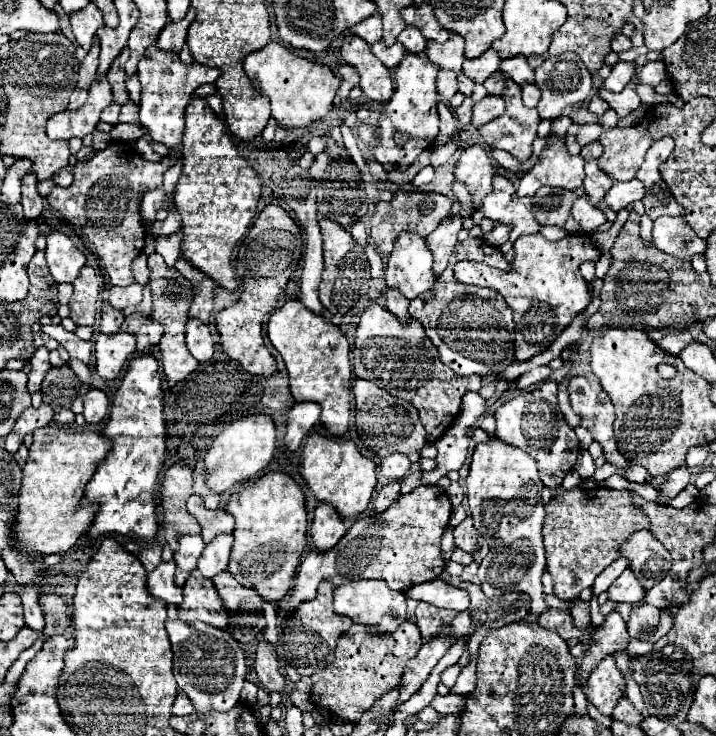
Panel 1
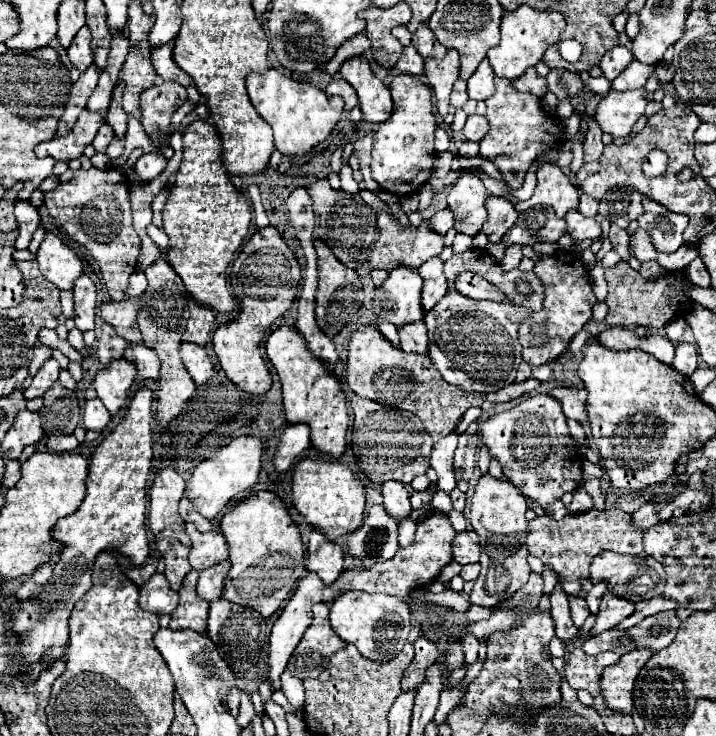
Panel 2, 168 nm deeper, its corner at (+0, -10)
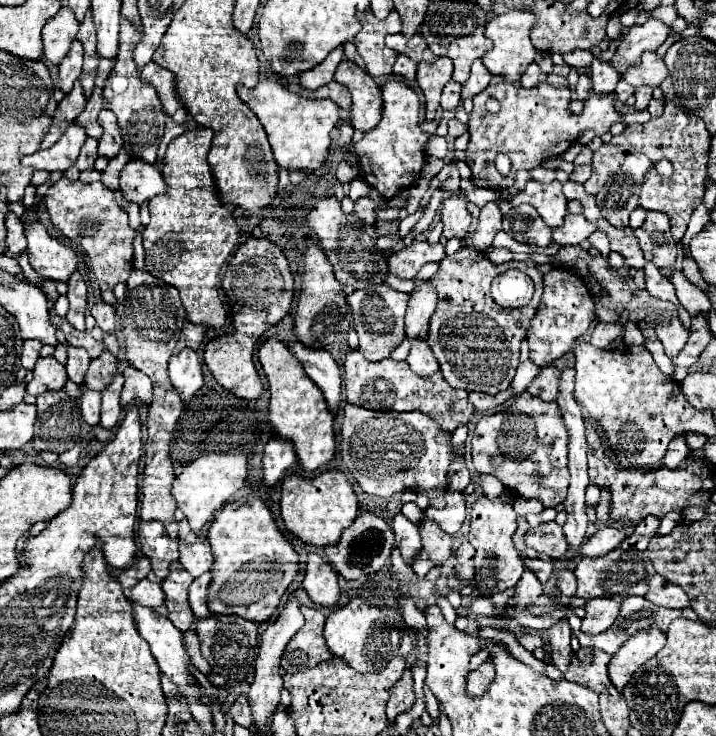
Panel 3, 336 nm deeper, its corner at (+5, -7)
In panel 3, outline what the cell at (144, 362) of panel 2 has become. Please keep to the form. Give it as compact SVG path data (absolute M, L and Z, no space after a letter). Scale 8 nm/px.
M127 367L123 371L123 377L125 377L125 385L123 385L123 393L121 393L121 407L129 407L129 405L139 405L139 403L133 403L133 401L141 401L143 405L149 405L151 403L151 379L137 371L135 367Z

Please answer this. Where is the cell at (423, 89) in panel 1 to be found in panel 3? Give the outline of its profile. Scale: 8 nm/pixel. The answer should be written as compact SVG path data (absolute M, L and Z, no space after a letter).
M387 81L381 87L383 93L383 115L375 129L365 133L355 145L353 153L359 159L359 171L363 179L383 197L391 199L399 191L409 189L421 175L421 167L425 165L423 143L427 141L427 133L419 127L419 97L417 93L399 81Z

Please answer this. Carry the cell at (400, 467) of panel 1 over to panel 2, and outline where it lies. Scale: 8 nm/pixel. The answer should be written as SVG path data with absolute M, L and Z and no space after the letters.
M388 480L382 484L382 496L384 496L384 504L390 516L394 516L396 520L402 520L404 516L408 516L412 512L410 508L410 492L402 482L396 480Z

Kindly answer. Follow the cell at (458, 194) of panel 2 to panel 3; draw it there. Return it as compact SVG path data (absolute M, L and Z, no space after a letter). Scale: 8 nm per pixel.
M459 193L441 205L441 221L443 221L443 237L463 239L471 225L471 215L467 211L467 195Z

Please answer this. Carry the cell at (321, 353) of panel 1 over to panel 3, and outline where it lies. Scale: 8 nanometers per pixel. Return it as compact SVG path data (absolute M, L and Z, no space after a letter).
M269 339L259 347L259 363L269 381L269 423L281 439L293 441L297 459L305 471L317 471L335 455L333 415L329 413L323 393L305 377L301 363L293 357L291 349L281 341Z

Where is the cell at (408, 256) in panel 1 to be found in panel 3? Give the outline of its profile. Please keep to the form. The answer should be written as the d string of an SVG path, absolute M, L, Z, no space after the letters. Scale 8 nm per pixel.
M387 283L375 285L371 289L359 289L347 295L347 305L351 309L353 327L359 335L359 351L369 361L383 361L391 355L395 347L399 347L405 339L405 309L409 295L393 291Z

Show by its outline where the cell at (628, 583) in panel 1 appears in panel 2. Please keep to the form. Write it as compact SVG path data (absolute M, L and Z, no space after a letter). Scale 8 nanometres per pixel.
M606 592L600 604L598 620L592 628L592 634L600 634L604 630L614 628L620 620L628 618L634 612L634 604L630 600L622 600L620 596L614 596L612 592Z

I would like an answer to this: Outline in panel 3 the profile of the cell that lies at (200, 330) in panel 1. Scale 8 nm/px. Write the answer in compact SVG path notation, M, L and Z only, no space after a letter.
M183 349L169 359L169 379L183 401L191 399L203 385L203 371L199 355L193 349Z

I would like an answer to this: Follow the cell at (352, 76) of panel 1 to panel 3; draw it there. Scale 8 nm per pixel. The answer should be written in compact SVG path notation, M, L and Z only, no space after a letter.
M331 81L323 87L319 87L315 93L315 99L331 99L335 101L341 109L349 109L351 107L351 97L349 97L349 91L345 91L345 87L337 81Z

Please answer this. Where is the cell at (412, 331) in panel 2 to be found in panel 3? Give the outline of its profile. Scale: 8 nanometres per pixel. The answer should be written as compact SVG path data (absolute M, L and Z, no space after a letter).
M411 339L411 351L407 363L413 369L413 373L417 373L417 377L431 377L431 373L439 371L439 363L433 357L433 351L429 349L427 341Z

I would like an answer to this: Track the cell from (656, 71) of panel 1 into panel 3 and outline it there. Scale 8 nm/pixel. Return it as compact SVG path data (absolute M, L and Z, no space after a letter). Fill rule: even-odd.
M493 77L489 87L473 97L473 111L469 115L469 145L465 149L465 163L471 169L471 181L475 187L503 187L509 183L511 175L501 175L495 169L495 155L505 153L511 159L511 173L519 169L533 169L539 167L543 161L551 157L559 157L577 141L577 137L593 129L597 135L609 131L613 123L621 119L621 113L615 109L617 95L593 95L587 99L585 109L579 115L567 113L567 103L570 103L570 88L567 85L551 85L541 83L533 89L525 89L519 81L511 83L503 77ZM495 97L501 103L497 113L489 113L485 109L487 99Z

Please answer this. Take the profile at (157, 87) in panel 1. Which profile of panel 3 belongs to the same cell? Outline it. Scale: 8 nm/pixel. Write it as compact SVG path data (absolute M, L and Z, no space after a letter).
M129 161L121 171L121 187L123 199L129 203L145 203L155 195L165 193L165 181L155 165L147 165L145 161Z

